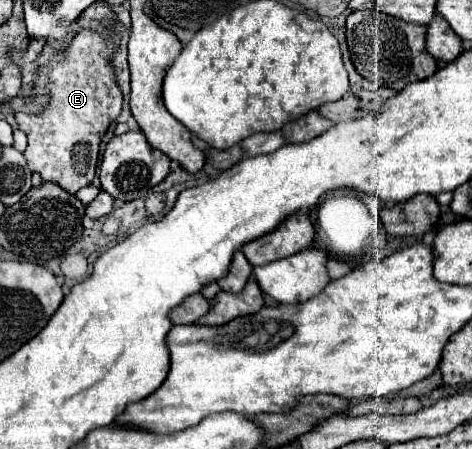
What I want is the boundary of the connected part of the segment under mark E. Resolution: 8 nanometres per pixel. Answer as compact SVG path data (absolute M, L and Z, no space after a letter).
M82 29L68 49L58 51L48 65L48 103L44 111L30 115L16 111L18 127L28 135L24 157L30 171L38 171L44 181L56 181L68 193L76 193L92 183L98 161L98 145L110 123L122 111L122 91L114 73L114 53L118 33L102 35Z

